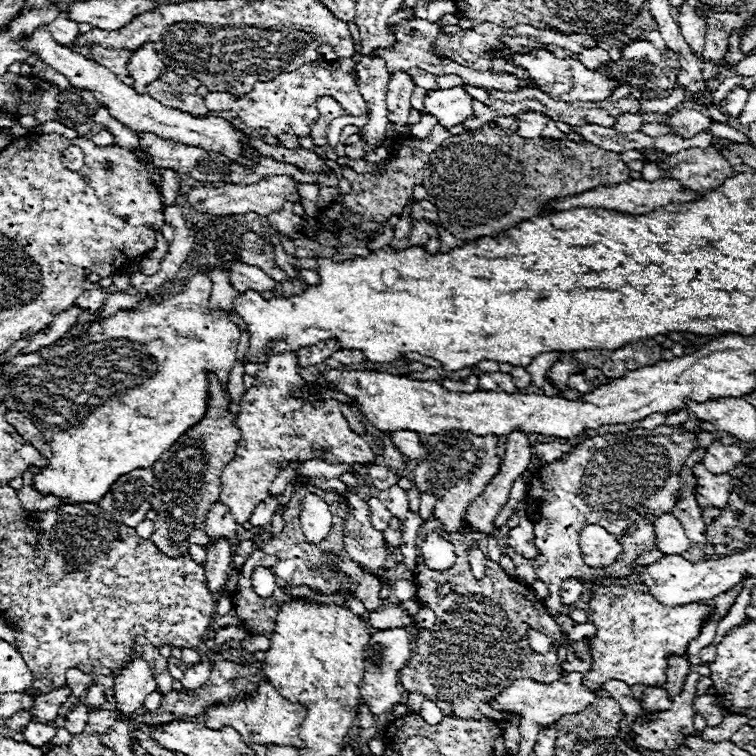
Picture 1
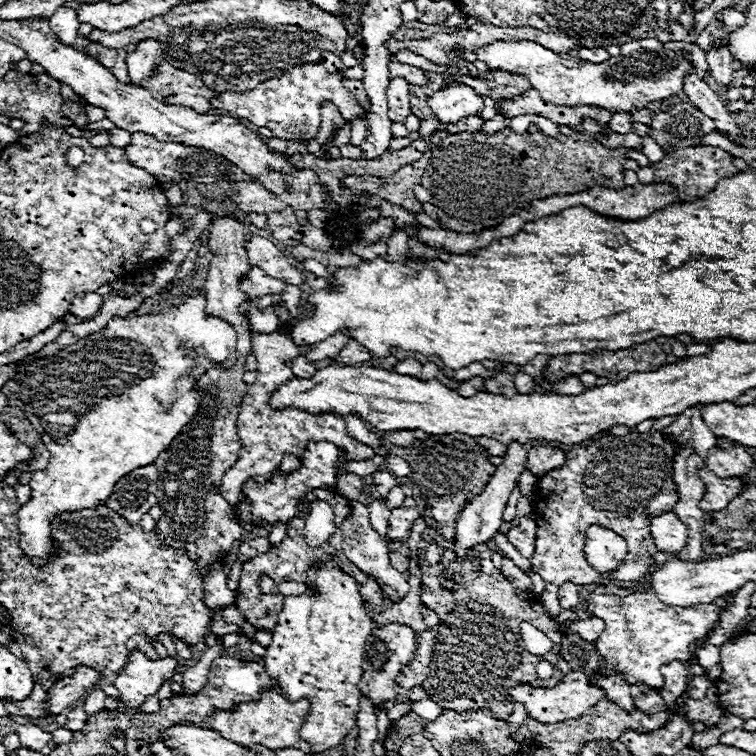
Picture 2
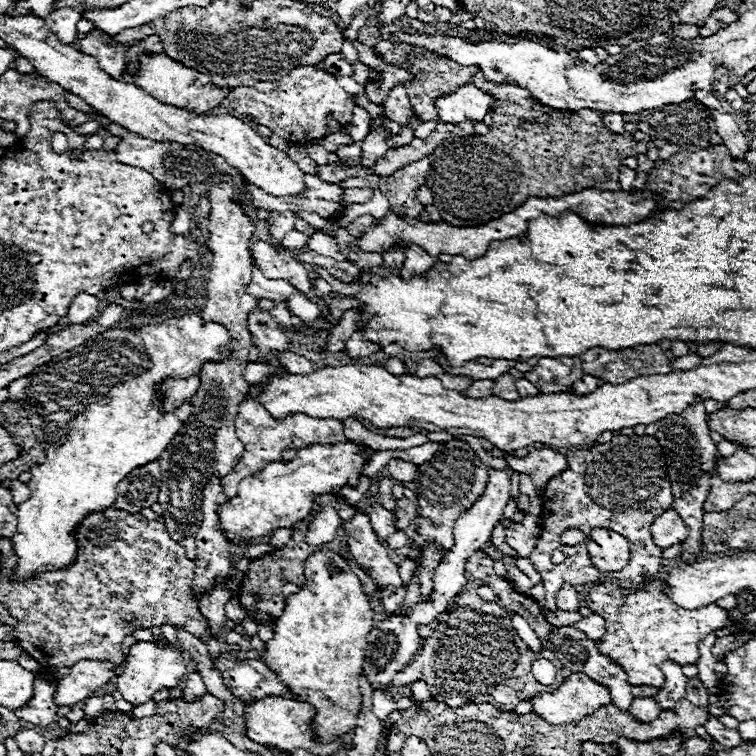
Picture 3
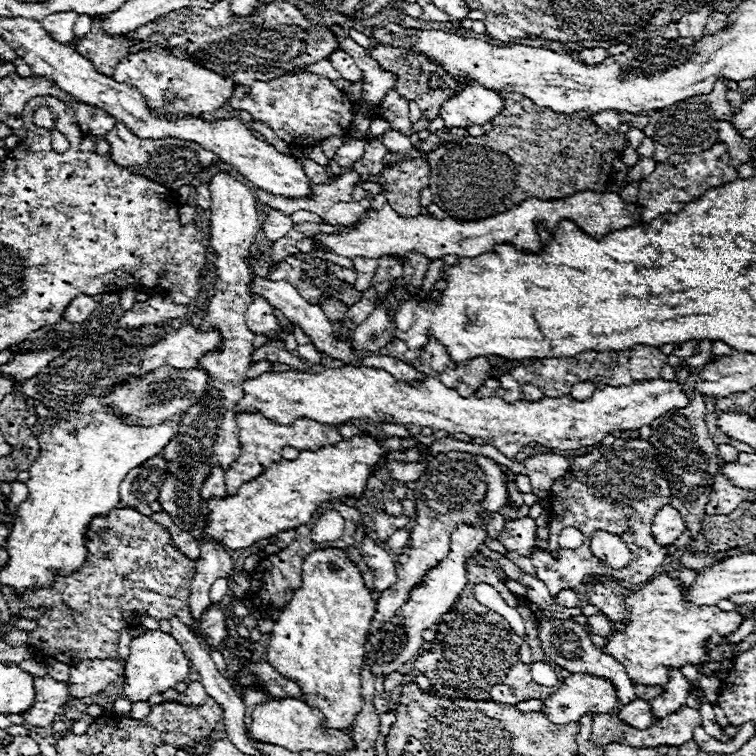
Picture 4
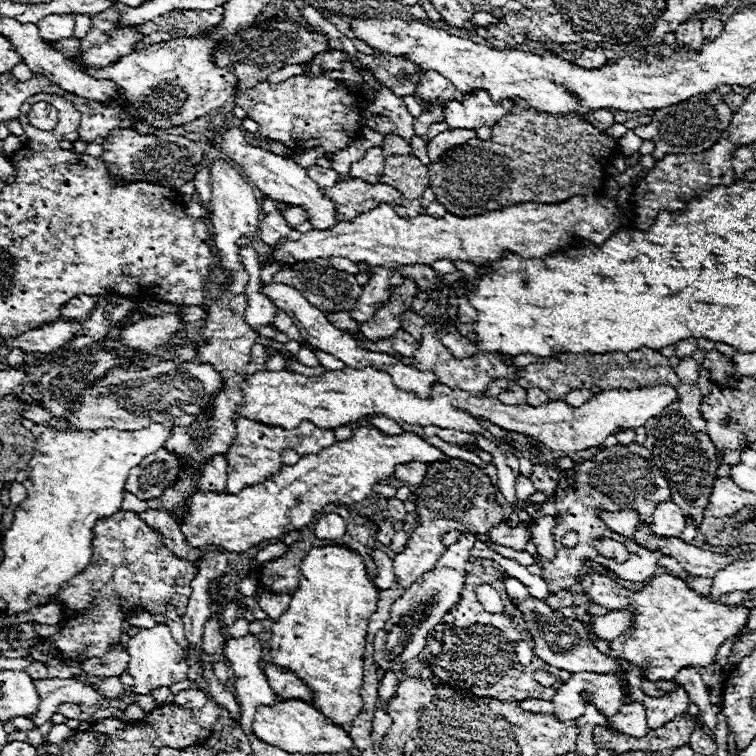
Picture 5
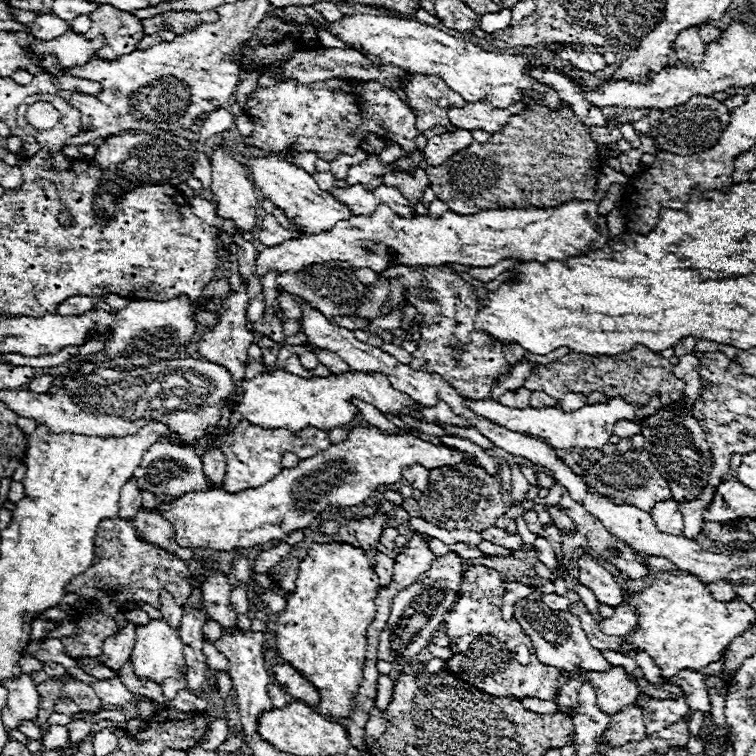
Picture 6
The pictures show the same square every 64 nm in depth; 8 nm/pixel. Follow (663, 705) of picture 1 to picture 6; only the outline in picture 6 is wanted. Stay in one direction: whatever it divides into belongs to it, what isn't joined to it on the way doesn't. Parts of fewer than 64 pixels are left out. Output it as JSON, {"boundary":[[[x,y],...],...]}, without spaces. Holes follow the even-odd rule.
{"boundary":[[[638,706],[624,708],[620,714],[614,714],[608,728],[604,730],[604,740],[614,748],[626,742],[636,742],[646,736],[646,726],[642,710]]]}

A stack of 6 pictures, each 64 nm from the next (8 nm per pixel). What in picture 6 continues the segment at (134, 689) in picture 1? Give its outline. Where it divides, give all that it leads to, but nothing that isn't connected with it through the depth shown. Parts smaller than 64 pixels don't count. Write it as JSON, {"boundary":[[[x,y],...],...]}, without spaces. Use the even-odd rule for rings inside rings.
{"boundary":[[[164,618],[162,620],[150,620],[146,626],[138,626],[136,630],[136,644],[132,650],[132,664],[134,672],[140,678],[148,678],[154,682],[160,682],[164,678],[184,678],[186,664],[182,658],[182,640],[180,630],[172,628]]]}

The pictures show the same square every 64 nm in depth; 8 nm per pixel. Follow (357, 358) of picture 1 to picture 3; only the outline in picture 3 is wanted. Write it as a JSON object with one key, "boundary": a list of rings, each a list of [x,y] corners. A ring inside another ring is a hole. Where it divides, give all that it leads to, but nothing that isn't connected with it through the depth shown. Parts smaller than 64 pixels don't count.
{"boundary":[[[356,330],[352,334],[352,338],[346,342],[346,354],[350,358],[366,358],[374,352],[378,352],[380,346],[378,344],[372,344],[372,342],[364,342],[362,336],[360,336],[360,330]]]}

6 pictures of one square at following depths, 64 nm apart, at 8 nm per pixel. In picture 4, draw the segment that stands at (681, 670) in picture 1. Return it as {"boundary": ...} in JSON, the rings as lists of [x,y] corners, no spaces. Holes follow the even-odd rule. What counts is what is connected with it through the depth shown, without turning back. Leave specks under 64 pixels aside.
{"boundary":[[[670,670],[670,682],[664,686],[664,692],[658,698],[648,700],[652,706],[652,716],[656,720],[680,710],[688,698],[688,682],[680,670]]]}

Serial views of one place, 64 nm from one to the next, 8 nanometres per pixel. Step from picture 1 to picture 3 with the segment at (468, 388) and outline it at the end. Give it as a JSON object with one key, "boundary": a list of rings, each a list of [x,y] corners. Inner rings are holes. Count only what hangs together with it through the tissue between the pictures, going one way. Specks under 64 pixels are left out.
{"boundary":[[[476,380],[474,386],[466,392],[466,396],[470,396],[470,398],[486,398],[486,396],[492,396],[492,382],[490,380]]]}

